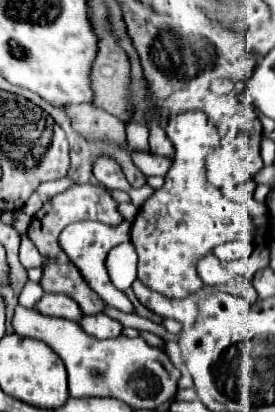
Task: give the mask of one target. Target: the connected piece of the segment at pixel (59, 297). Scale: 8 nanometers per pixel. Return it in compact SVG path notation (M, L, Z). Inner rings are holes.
M45 293L41 297L41 301L37 303L37 309L45 315L65 317L65 319L71 319L71 321L83 319L81 307L69 295L63 295L63 293L57 293L57 295L55 293Z

